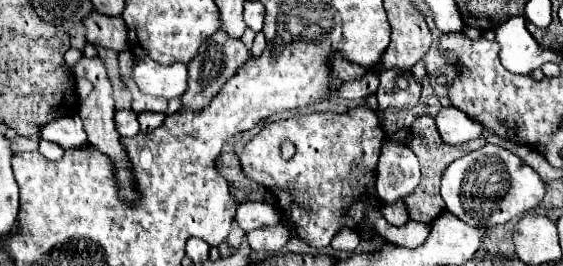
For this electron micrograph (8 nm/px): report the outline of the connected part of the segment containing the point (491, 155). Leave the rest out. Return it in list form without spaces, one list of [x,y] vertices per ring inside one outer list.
[[[486,144],[458,160],[454,160],[442,174],[442,198],[448,212],[474,226],[506,224],[538,206],[544,196],[544,182],[526,166],[516,154],[494,144]]]

